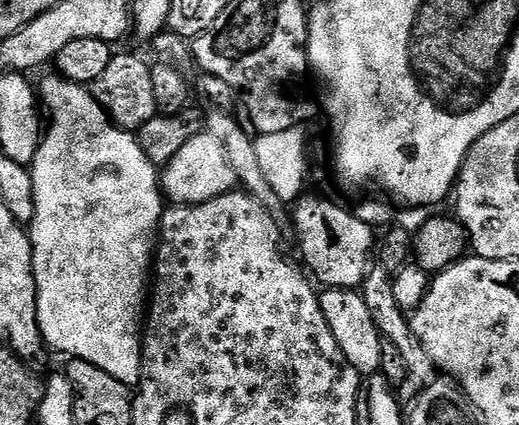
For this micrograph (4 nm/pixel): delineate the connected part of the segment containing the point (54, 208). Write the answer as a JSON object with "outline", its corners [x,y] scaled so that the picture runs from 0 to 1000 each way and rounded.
{"outline":[[[102,179],[81,202],[81,249],[89,261],[89,304],[81,315],[77,353],[66,367],[58,393],[66,424],[66,480],[69,496],[58,525],[62,562],[62,638],[69,652],[69,751],[77,765],[77,791],[108,824],[131,833],[133,845],[156,842],[197,875],[212,875],[220,894],[235,894],[249,913],[270,906],[274,859],[274,760],[281,748],[281,694],[289,682],[289,638],[297,626],[297,591],[304,576],[308,511],[320,492],[320,466],[312,454],[312,428],[304,416],[304,393],[274,358],[270,327],[260,313],[225,296],[193,245],[193,233],[168,200],[137,193],[131,184]]]}

